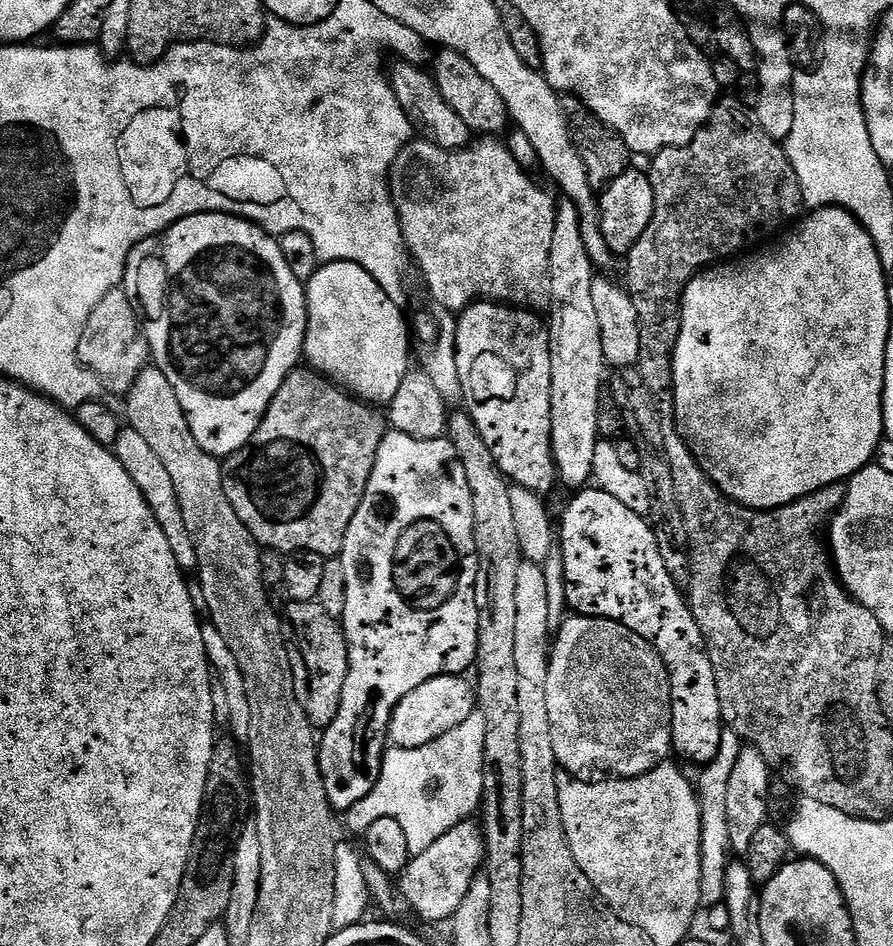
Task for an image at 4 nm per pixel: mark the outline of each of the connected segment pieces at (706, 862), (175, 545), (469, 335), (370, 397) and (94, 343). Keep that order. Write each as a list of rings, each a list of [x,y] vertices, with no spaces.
[[[726,730],[720,739],[718,754],[706,765],[703,765],[698,780],[698,799],[700,801],[700,861],[702,862],[702,878],[700,879],[701,905],[711,906],[724,899],[724,879],[730,863],[730,835],[726,826],[726,790],[729,789],[730,774],[738,761],[742,741],[738,734]]]
[[[125,427],[121,431],[120,437],[116,439],[114,451],[118,462],[122,462],[122,466],[126,466],[126,474],[130,474],[130,478],[134,478],[134,486],[138,486],[138,490],[142,490],[154,518],[158,518],[158,522],[162,526],[162,534],[166,534],[166,542],[170,542],[170,550],[174,550],[174,558],[178,562],[178,566],[185,570],[195,569],[194,542],[190,538],[190,530],[186,530],[186,518],[182,518],[182,506],[178,506],[174,478],[170,478],[166,466],[162,466],[158,454],[154,454],[154,450],[150,450],[150,445],[142,439],[142,434],[138,434],[130,427]]]
[[[477,302],[471,304],[459,313],[456,322],[456,365],[458,366],[458,378],[460,379],[460,395],[462,397],[463,407],[466,409],[466,415],[476,424],[478,434],[482,442],[494,454],[494,462],[500,468],[500,473],[505,476],[513,485],[521,488],[529,488],[532,492],[543,493],[544,484],[554,480],[551,471],[544,472],[544,468],[551,469],[554,461],[552,458],[552,338],[549,329],[539,320],[537,313],[523,308],[513,308],[507,304],[498,304],[495,302]]]
[[[333,260],[321,263],[314,278],[306,282],[308,294],[308,329],[304,339],[303,359],[307,367],[328,377],[345,392],[373,406],[386,406],[398,394],[402,378],[410,371],[408,364],[408,324],[404,321],[401,305],[396,304],[370,278],[361,264]]]
[[[117,290],[106,294],[84,324],[82,338],[78,342],[78,358],[89,368],[105,389],[123,397],[131,390],[136,375],[150,364],[150,340],[145,336],[138,309],[128,297],[127,291]]]

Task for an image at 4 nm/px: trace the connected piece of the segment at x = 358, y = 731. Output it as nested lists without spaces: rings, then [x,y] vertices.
[[[395,430],[385,432],[382,446],[378,446],[378,454],[374,462],[374,470],[370,474],[370,482],[366,486],[366,494],[354,514],[354,522],[350,522],[350,530],[346,530],[344,545],[338,559],[342,562],[342,574],[346,574],[346,610],[342,627],[348,643],[348,673],[346,686],[342,686],[342,706],[338,706],[338,718],[328,728],[323,729],[322,739],[318,744],[320,753],[320,773],[326,786],[326,798],[330,802],[333,813],[347,814],[374,786],[380,777],[380,767],[386,751],[388,723],[402,698],[410,694],[410,690],[418,690],[422,682],[432,680],[435,676],[459,676],[467,673],[475,665],[478,654],[478,602],[476,601],[476,539],[474,538],[474,502],[470,498],[470,486],[466,482],[466,470],[462,470],[462,462],[458,458],[458,450],[447,438],[438,440],[419,440]]]

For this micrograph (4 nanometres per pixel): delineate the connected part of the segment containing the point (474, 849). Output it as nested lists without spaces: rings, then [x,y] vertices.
[[[467,818],[461,824],[448,828],[446,834],[442,834],[442,838],[434,842],[434,846],[426,846],[409,859],[408,865],[398,876],[399,895],[422,919],[429,920],[432,924],[440,924],[443,920],[444,923],[451,921],[458,906],[462,906],[462,898],[466,898],[466,890],[470,890],[474,878],[481,871],[483,862],[484,833],[475,819]]]

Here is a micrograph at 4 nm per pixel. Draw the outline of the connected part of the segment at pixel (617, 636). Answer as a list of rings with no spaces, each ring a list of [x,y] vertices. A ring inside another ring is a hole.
[[[575,614],[569,615],[567,619],[565,619],[564,623],[560,625],[558,631],[554,636],[554,643],[550,648],[550,655],[548,657],[548,673],[546,674],[546,706],[548,707],[548,711],[550,713],[550,738],[554,738],[554,754],[556,755],[556,763],[559,765],[561,769],[564,768],[565,773],[568,774],[588,774],[584,772],[604,772],[600,774],[611,774],[616,778],[627,778],[630,776],[641,776],[642,774],[646,774],[650,770],[654,770],[658,767],[659,764],[665,763],[669,759],[670,753],[673,751],[672,746],[672,687],[670,686],[670,678],[668,677],[668,671],[666,670],[666,666],[662,662],[662,658],[657,654],[655,648],[652,647],[651,644],[648,643],[647,640],[644,640],[638,634],[634,634],[629,630],[626,626],[622,626],[618,622],[614,622],[613,620],[607,620],[606,618],[602,618],[601,616],[577,616]]]

